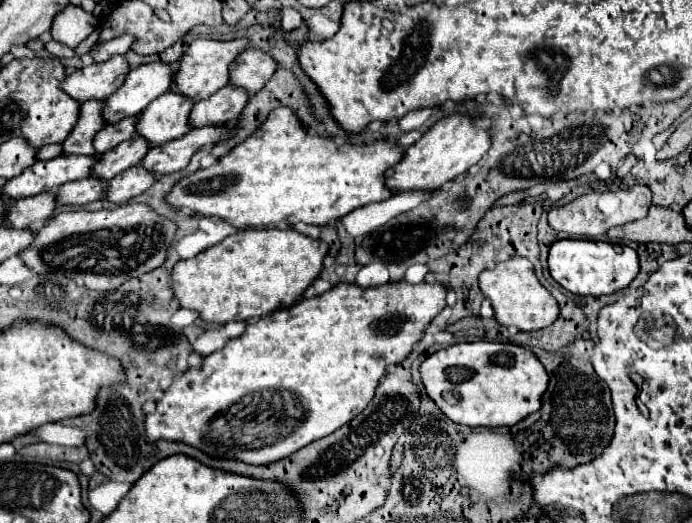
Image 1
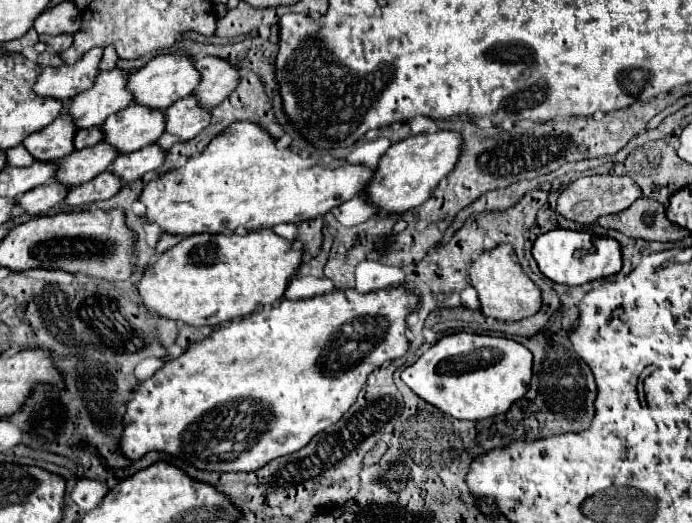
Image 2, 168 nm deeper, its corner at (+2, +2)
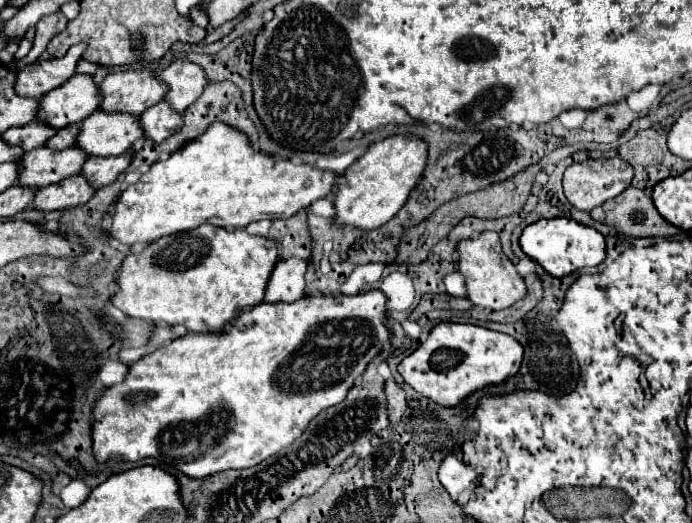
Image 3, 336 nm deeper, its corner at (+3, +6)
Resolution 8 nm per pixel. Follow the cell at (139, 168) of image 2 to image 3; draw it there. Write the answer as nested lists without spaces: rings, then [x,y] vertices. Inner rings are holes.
[[[131,152],[123,156],[105,156],[105,158],[93,156],[85,160],[81,176],[87,178],[93,188],[101,188],[105,184],[111,184],[123,170],[127,170],[129,164],[131,164]]]

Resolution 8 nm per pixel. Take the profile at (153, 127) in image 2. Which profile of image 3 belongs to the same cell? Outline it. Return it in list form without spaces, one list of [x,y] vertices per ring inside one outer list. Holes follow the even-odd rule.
[[[97,110],[81,122],[75,146],[87,156],[119,156],[141,136],[141,126],[131,114],[101,114]]]

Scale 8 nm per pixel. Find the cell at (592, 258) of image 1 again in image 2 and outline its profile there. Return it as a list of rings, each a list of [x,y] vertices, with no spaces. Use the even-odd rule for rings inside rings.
[[[550,230],[540,234],[534,242],[532,256],[538,262],[538,268],[544,276],[548,276],[556,284],[566,286],[582,286],[600,278],[610,278],[622,270],[622,250],[614,238],[608,236],[592,236],[588,232],[574,230]],[[576,250],[586,250],[584,256],[574,256]]]

